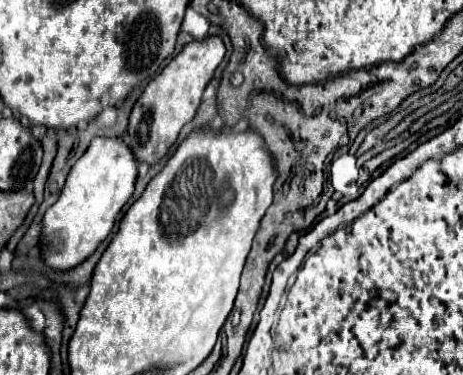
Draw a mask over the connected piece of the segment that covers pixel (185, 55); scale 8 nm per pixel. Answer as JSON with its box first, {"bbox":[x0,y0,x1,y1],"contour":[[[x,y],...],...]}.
{"bbox":[128,36,224,164],"contour":[[[218,36],[204,38],[202,42],[190,42],[182,48],[182,52],[172,58],[172,62],[146,86],[144,94],[132,108],[130,122],[128,122],[128,136],[130,136],[130,150],[138,162],[156,164],[160,162],[172,144],[178,140],[178,134],[184,124],[188,124],[202,100],[202,92],[206,84],[212,80],[216,66],[224,58],[224,44]]]}

